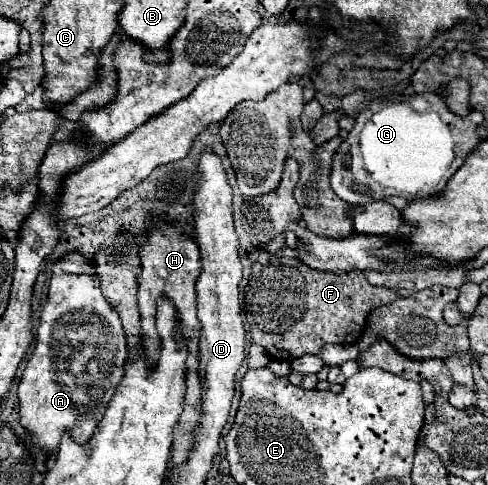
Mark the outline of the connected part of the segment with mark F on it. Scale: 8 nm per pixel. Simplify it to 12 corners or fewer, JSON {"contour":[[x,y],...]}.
{"contour":[[259,254],[245,288],[271,358],[355,344],[397,292]]}

